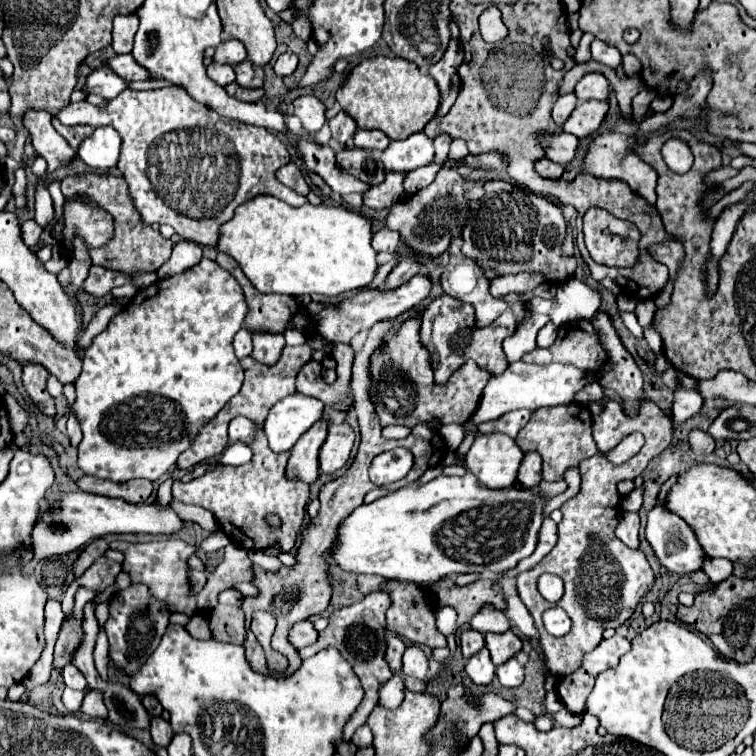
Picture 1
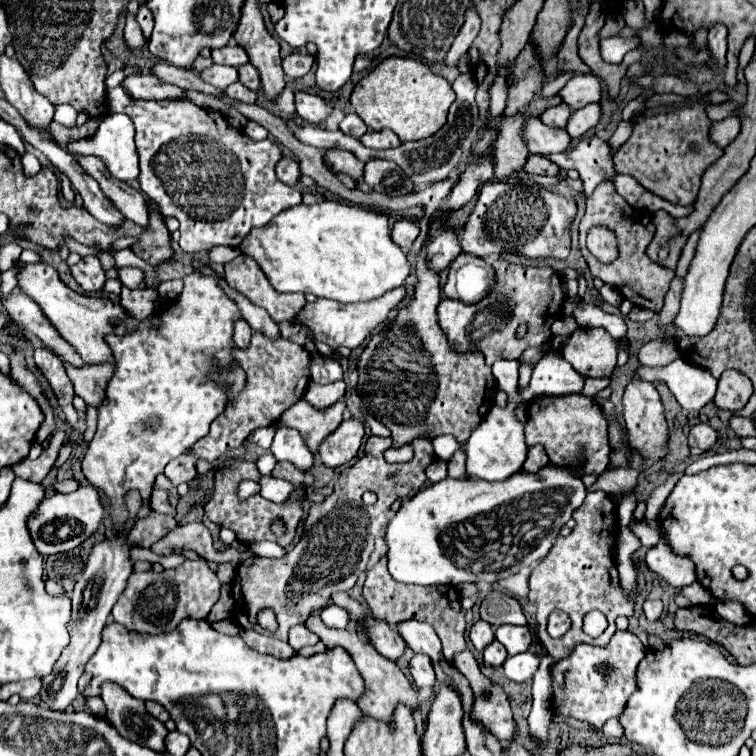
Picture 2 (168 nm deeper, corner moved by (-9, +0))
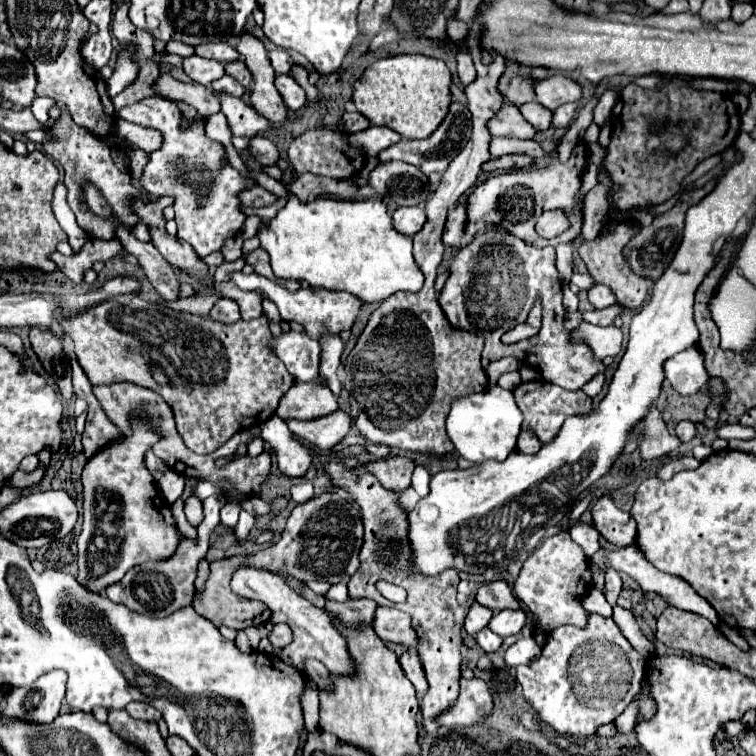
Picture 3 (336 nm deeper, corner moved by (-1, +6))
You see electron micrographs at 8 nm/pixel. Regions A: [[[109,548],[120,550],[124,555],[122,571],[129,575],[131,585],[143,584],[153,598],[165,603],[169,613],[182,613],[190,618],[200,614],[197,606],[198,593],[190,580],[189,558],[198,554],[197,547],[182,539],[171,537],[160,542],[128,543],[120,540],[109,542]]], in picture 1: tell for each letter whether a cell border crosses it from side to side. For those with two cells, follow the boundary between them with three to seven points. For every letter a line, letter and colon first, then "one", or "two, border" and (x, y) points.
A: one

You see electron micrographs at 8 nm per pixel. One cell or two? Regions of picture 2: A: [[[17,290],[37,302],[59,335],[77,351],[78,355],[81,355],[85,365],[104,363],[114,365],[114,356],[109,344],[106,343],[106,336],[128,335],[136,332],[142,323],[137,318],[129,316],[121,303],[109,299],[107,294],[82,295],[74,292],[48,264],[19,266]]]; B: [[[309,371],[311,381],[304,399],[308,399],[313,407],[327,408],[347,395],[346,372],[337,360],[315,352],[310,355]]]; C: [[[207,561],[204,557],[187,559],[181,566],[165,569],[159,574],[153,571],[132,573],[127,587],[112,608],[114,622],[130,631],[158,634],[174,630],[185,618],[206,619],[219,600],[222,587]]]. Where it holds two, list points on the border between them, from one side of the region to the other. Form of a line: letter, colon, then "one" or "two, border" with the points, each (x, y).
A: one
B: two, border (344, 379), (337, 379), (324, 384), (311, 381)
C: one

